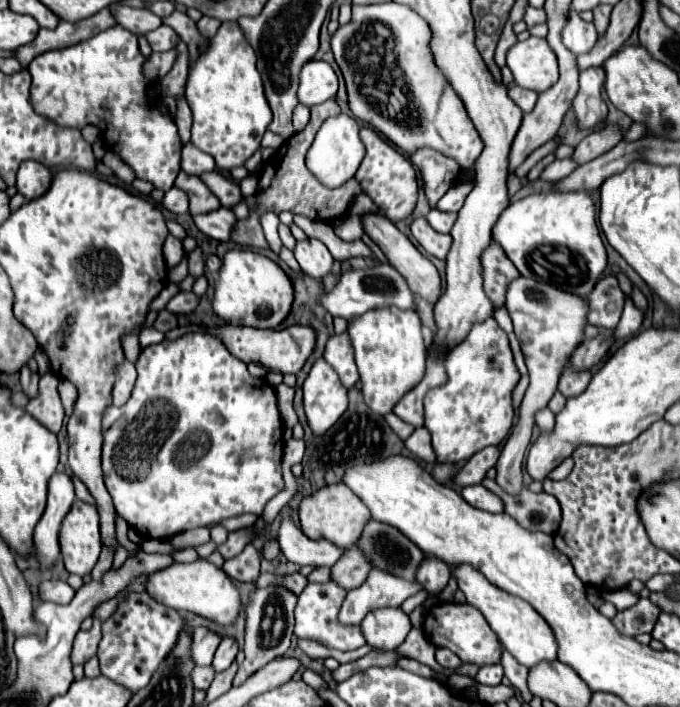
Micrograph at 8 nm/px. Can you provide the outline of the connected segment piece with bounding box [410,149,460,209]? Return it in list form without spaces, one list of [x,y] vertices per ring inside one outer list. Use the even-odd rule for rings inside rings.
[[[420,149],[412,153],[410,159],[420,169],[430,207],[436,209],[436,203],[444,197],[444,193],[452,187],[454,179],[460,173],[458,163],[450,161],[448,157],[442,157],[442,153],[434,153],[434,149]],[[444,181],[446,181],[446,189],[440,189]]]

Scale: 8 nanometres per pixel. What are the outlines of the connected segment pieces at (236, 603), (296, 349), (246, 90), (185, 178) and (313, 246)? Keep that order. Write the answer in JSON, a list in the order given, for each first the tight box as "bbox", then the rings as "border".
[{"bbox":[146,559,240,625],"border":[[[198,559],[194,563],[172,563],[170,567],[150,573],[146,579],[146,593],[162,605],[168,605],[176,611],[190,611],[204,615],[220,625],[232,625],[240,613],[240,595],[230,577],[212,565],[210,561]]]},{"bbox":[202,323,316,373],"border":[[[228,323],[222,327],[212,327],[212,329],[202,327],[202,331],[208,331],[214,337],[218,337],[224,343],[224,347],[240,361],[258,363],[258,365],[262,365],[270,371],[278,371],[278,373],[298,373],[316,343],[316,333],[310,327],[302,327],[302,325],[294,325],[294,327],[288,327],[282,331],[266,331],[266,329],[254,329],[254,327]]]},{"bbox":[186,23,272,171],"border":[[[222,23],[210,47],[188,73],[186,101],[192,109],[192,143],[214,157],[220,171],[242,167],[260,149],[260,141],[272,121],[272,111],[264,95],[262,77],[256,69],[256,55],[242,37],[238,23]]]},{"bbox":[174,171,222,215],"border":[[[180,171],[174,185],[190,195],[190,213],[192,215],[206,215],[206,213],[212,213],[222,207],[218,197],[196,175],[188,175],[188,173]]]},{"bbox":[294,237,334,277],"border":[[[306,237],[304,241],[298,241],[294,247],[296,261],[300,263],[300,269],[310,277],[326,277],[332,269],[334,257],[330,255],[328,247],[320,239]]]}]

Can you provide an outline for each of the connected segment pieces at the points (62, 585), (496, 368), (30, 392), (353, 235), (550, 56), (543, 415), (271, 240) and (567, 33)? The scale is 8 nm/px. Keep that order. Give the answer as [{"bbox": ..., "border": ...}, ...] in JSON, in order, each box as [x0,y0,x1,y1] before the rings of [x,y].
[{"bbox":[38,581,74,605],"border":[[[42,581],[38,585],[38,597],[40,601],[52,601],[52,603],[58,603],[58,605],[68,605],[74,597],[74,589],[66,583],[66,581]]]},{"bbox":[424,317,520,463],"border":[[[494,317],[472,325],[466,339],[448,353],[446,373],[448,383],[426,393],[424,415],[438,461],[458,463],[470,459],[488,445],[506,441],[516,415],[512,407],[512,389],[520,373],[514,367],[508,337]]]},{"bbox":[20,365,38,399],"border":[[[26,365],[20,371],[20,385],[22,385],[22,391],[28,399],[34,399],[38,395],[38,375],[30,373],[30,369]]]},{"bbox":[336,215,362,241],"border":[[[350,215],[340,227],[336,227],[336,235],[344,241],[354,241],[362,237],[362,223],[360,223],[360,215]]]},{"bbox":[506,37,558,91],"border":[[[530,37],[518,41],[506,57],[506,65],[514,73],[514,81],[520,87],[532,91],[546,91],[558,81],[558,61],[546,39]]]},{"bbox":[536,407,554,433],"border":[[[548,407],[542,409],[542,411],[538,411],[538,415],[536,415],[536,425],[538,425],[538,429],[540,429],[542,433],[550,433],[552,427],[554,427],[554,413],[552,413]]]},{"bbox":[260,211,282,253],"border":[[[264,211],[260,215],[260,223],[262,223],[262,229],[264,229],[264,235],[266,235],[266,241],[270,245],[270,249],[274,253],[280,253],[280,247],[282,247],[282,241],[278,237],[278,225],[280,225],[280,219],[274,211]]]},{"bbox":[562,11,598,55],"border":[[[572,11],[572,17],[570,17],[566,29],[562,31],[562,37],[564,37],[564,45],[570,47],[572,53],[576,53],[576,55],[588,53],[598,41],[598,33],[596,33],[594,25],[582,21],[574,11]]]}]

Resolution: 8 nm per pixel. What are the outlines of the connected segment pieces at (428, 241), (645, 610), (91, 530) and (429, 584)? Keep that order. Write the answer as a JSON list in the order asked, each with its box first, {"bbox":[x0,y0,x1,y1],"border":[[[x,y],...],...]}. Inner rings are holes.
[{"bbox":[412,217,452,259],"border":[[[424,217],[414,219],[414,223],[412,223],[412,235],[414,235],[414,239],[420,243],[420,247],[426,253],[430,253],[430,255],[434,255],[438,259],[444,259],[446,253],[450,251],[452,237],[434,231]]]},{"bbox":[612,597,660,637],"border":[[[640,597],[636,605],[618,611],[618,615],[612,619],[612,625],[618,629],[618,633],[626,637],[634,637],[640,633],[650,633],[658,621],[660,607],[652,603],[648,597]]]},{"bbox":[58,499,102,575],"border":[[[76,499],[60,525],[58,543],[68,573],[88,575],[102,549],[98,509]]]},{"bbox":[416,555,450,595],"border":[[[428,555],[426,561],[420,565],[416,579],[424,591],[428,591],[430,595],[438,595],[448,585],[450,567],[444,561]]]}]

